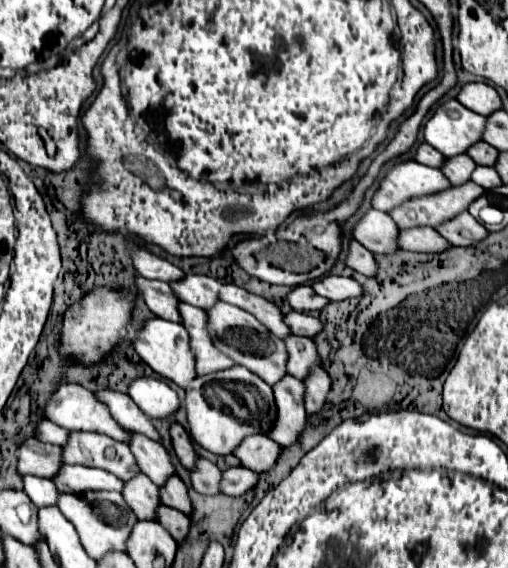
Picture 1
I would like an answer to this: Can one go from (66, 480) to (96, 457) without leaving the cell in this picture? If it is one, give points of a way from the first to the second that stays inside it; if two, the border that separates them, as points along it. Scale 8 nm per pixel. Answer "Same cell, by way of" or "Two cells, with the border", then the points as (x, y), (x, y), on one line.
Two cells, with the border (65, 463), (102, 469), (106, 472), (111, 472), (114, 476), (120, 477), (120, 480), (125, 483)

